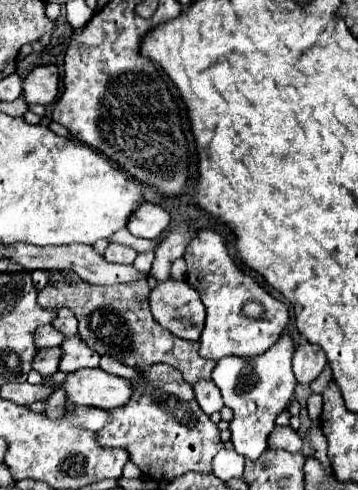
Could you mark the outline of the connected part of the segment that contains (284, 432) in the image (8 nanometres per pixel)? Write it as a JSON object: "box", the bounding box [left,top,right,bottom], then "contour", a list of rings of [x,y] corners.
{"box":[268,426,302,452],"contour":[[[276,426],[270,432],[268,446],[270,448],[282,448],[282,450],[288,450],[288,452],[300,452],[302,450],[302,440],[290,426]]]}

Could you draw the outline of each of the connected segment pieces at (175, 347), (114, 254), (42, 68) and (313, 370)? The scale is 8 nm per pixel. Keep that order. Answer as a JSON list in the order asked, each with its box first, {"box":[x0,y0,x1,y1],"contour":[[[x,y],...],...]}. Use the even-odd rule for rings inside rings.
[{"box":[38,278,216,384],"contour":[[[78,278],[78,282],[58,282],[58,286],[54,286],[54,282],[48,282],[38,292],[38,304],[42,308],[56,310],[62,306],[70,308],[78,318],[78,334],[98,354],[110,354],[122,364],[134,366],[138,370],[144,370],[154,362],[164,362],[180,370],[188,384],[196,384],[196,380],[200,378],[210,378],[210,372],[216,362],[198,354],[200,342],[176,338],[174,334],[158,326],[148,308],[148,294],[150,286],[146,278],[140,278],[140,282],[114,286],[94,286]]]},{"box":[104,244,136,264],"contour":[[[108,244],[106,252],[104,252],[104,258],[108,262],[116,262],[116,264],[132,264],[134,258],[136,258],[136,250],[130,248],[130,246],[124,246],[124,244]]]},{"box":[22,64,58,104],"contour":[[[54,64],[34,66],[22,84],[28,104],[52,104],[58,94],[58,68]]]},{"box":[292,340,326,382],"contour":[[[304,340],[296,348],[292,364],[294,364],[294,374],[298,382],[312,382],[326,366],[326,354],[322,354],[320,346],[314,346],[312,342]]]}]

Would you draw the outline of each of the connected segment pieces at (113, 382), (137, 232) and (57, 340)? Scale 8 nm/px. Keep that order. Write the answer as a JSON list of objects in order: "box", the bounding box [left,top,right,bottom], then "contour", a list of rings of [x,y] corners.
[{"box":[62,368,132,410],"contour":[[[102,368],[70,372],[62,382],[62,390],[66,392],[66,400],[72,404],[94,406],[102,410],[122,406],[132,396],[132,386],[128,380],[108,374]]]},{"box":[126,202,170,240],"contour":[[[142,202],[142,206],[138,206],[138,210],[134,210],[134,214],[130,216],[126,228],[138,238],[154,240],[168,228],[168,224],[170,216],[164,208],[150,202]]]},{"box":[34,324,64,348],"contour":[[[46,324],[36,330],[34,342],[38,348],[46,348],[46,346],[60,346],[64,342],[64,338],[62,338],[62,334],[58,334],[58,330],[54,330],[52,324]]]}]

